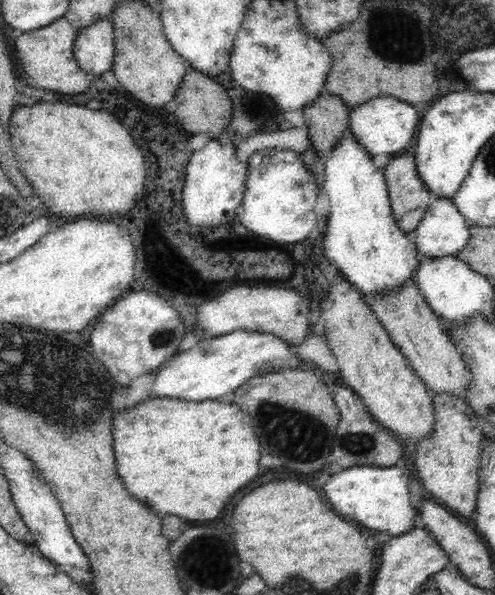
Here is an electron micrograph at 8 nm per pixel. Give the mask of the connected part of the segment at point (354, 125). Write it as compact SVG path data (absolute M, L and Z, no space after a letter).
M376 96L361 106L349 112L349 131L351 135L366 149L368 154L378 156L378 154L391 154L396 156L403 153L412 138L416 128L419 127L418 112L409 102L402 102L393 96Z

